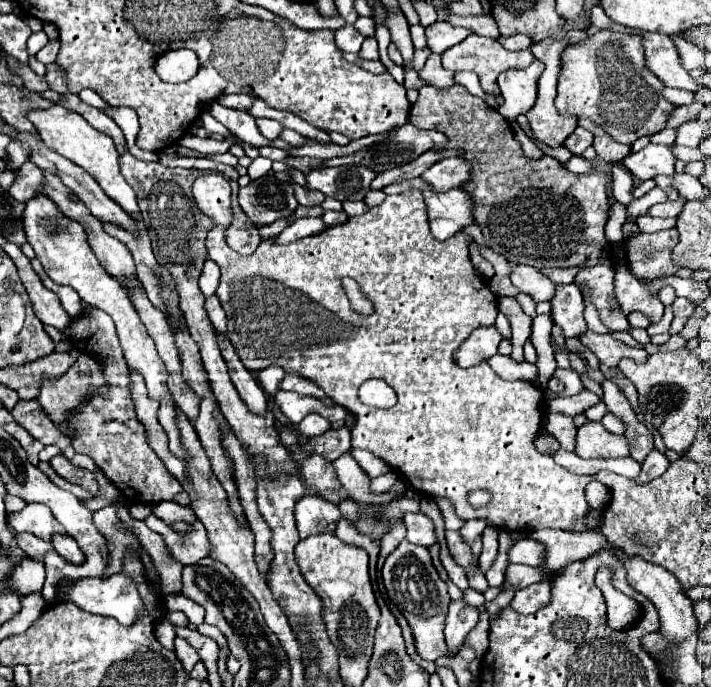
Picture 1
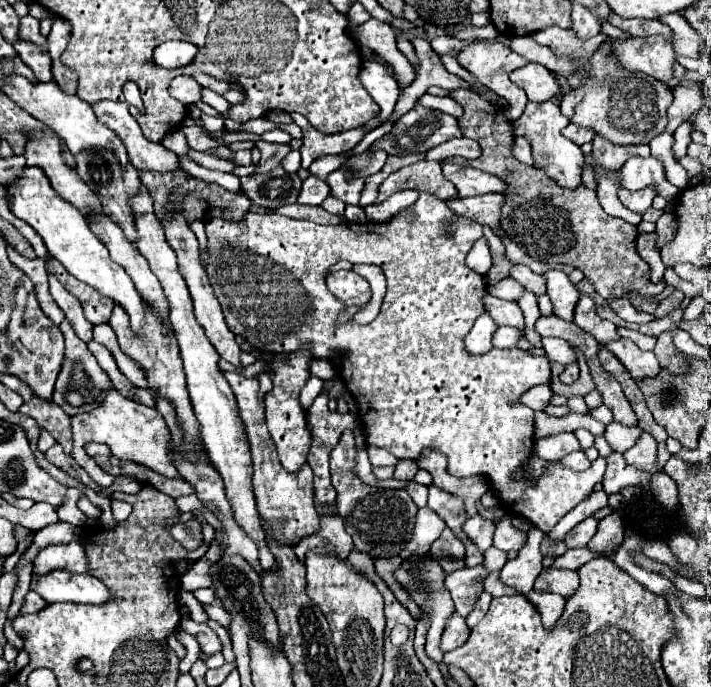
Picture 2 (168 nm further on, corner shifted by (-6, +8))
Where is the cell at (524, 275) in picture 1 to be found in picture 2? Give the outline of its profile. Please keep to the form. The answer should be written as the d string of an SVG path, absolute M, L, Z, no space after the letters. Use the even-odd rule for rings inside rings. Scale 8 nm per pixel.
M562 270L546 272L546 280L548 280L548 296L552 300L554 314L570 322L574 318L574 308L576 302L580 300L580 292Z

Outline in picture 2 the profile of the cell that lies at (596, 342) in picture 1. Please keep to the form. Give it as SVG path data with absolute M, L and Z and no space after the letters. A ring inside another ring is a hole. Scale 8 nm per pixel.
M616 340L610 344L604 344L612 354L626 366L630 376L640 382L640 378L654 378L660 374L660 364L652 352L642 352L634 342L630 340Z

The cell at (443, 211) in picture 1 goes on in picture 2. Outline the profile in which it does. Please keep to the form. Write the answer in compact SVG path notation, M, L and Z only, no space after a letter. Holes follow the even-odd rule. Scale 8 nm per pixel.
M484 194L472 198L456 198L446 202L448 208L462 218L470 218L492 230L500 230L500 210L504 206L502 194Z

